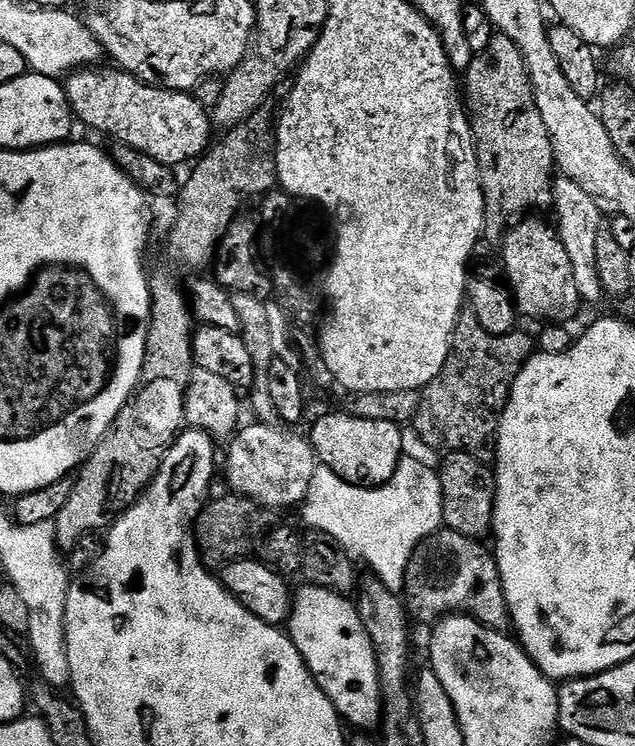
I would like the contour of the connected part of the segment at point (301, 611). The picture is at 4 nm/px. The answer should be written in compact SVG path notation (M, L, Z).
M304 582L301 585L300 589L295 589L292 598L292 613L286 621L286 634L292 639L298 654L302 654L310 674L316 679L326 698L330 698L341 721L348 726L353 724L356 730L372 730L368 728L375 724L377 727L381 723L384 697L380 695L380 675L374 646L370 642L370 634L366 634L360 612L347 595L331 592L329 588L319 588L317 584Z

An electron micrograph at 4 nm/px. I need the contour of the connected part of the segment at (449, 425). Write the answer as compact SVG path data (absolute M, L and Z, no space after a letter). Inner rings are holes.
M471 310L461 311L456 319L456 330L452 337L452 349L442 370L420 392L420 405L414 421L414 427L427 446L441 453L470 452L484 454L493 447L496 434L500 430L500 416L512 393L518 374L524 369L524 363L534 354L534 340L528 336L492 336L478 322Z

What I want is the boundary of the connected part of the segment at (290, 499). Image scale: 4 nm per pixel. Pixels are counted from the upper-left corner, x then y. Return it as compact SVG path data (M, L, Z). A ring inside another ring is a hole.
M245 423L227 445L228 461L225 464L223 461L222 472L228 475L228 484L232 487L229 489L269 510L303 505L310 490L310 478L314 478L314 470L318 467L311 443L305 437L303 440L295 436L292 433L295 431L271 424L251 423Z

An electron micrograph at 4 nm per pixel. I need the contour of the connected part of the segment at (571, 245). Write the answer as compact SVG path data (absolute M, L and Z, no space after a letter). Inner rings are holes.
M562 175L555 177L551 185L552 203L556 208L555 227L560 234L562 246L566 246L566 254L570 254L570 266L574 266L574 282L578 282L581 301L601 299L604 296L604 288L600 285L600 275L596 269L596 247L598 246L598 234L602 231L602 213L594 198L578 186L570 178Z

